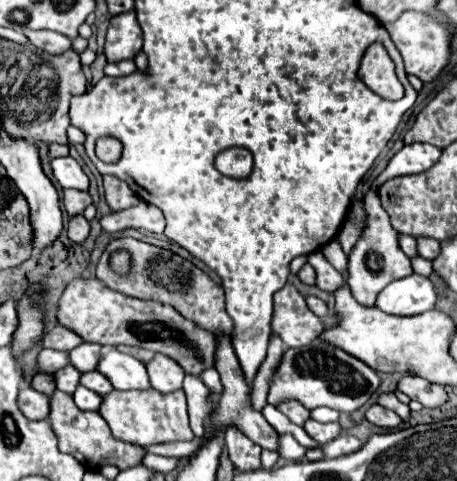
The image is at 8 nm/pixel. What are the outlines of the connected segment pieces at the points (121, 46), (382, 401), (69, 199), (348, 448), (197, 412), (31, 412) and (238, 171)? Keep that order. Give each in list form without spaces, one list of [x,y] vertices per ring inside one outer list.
[[[135,12],[117,14],[111,18],[107,28],[105,56],[107,62],[119,62],[125,58],[133,58],[143,46],[143,30],[135,18]]]
[[[385,392],[385,394],[379,394],[377,396],[377,404],[379,406],[383,406],[383,408],[389,408],[389,410],[393,410],[393,412],[397,412],[403,420],[407,420],[409,418],[409,406],[405,406],[403,402],[399,402],[397,400],[397,396],[395,394],[391,394],[391,392]]]
[[[63,190],[63,206],[69,216],[83,214],[83,210],[91,204],[91,196],[79,190]]]
[[[341,434],[341,436],[337,436],[335,440],[331,440],[331,442],[327,442],[323,446],[323,454],[327,458],[337,458],[337,456],[343,456],[343,454],[351,454],[351,452],[355,452],[359,448],[361,448],[361,442],[355,436]]]
[[[185,374],[183,390],[185,390],[185,396],[187,396],[187,408],[189,408],[191,430],[195,436],[202,436],[205,432],[205,416],[207,416],[209,410],[213,408],[211,400],[207,400],[207,396],[209,396],[209,388],[201,382],[199,376]]]
[[[25,386],[19,390],[17,404],[19,404],[19,410],[23,412],[23,416],[27,416],[29,420],[45,420],[47,418],[49,398],[45,394],[39,394],[31,386]]]
[[[229,148],[215,158],[215,166],[229,178],[247,178],[253,168],[253,156],[243,148]]]

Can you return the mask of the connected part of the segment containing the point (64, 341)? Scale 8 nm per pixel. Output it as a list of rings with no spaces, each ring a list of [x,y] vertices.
[[[55,326],[53,330],[49,330],[43,336],[43,348],[53,348],[53,350],[71,350],[75,346],[83,344],[83,340],[79,336],[75,336],[75,332],[63,328],[63,326]]]

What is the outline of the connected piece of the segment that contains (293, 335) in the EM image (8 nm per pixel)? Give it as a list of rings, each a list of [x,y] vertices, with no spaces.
[[[285,284],[275,294],[271,328],[289,348],[301,348],[305,344],[311,344],[325,326],[321,318],[317,318],[307,308],[305,298],[291,284]]]

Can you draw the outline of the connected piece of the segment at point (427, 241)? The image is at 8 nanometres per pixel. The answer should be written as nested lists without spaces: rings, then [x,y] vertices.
[[[419,238],[417,240],[417,252],[419,252],[419,256],[433,260],[439,254],[439,242],[431,240],[431,238]]]

